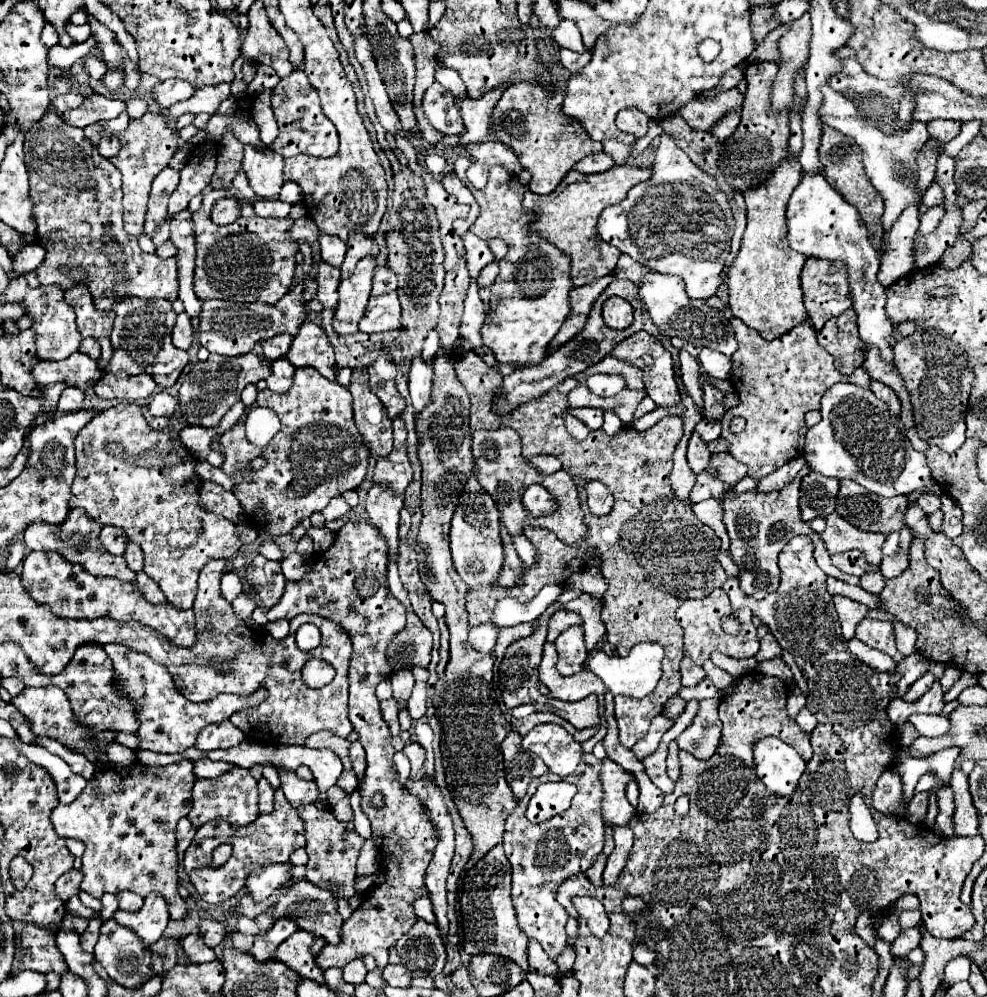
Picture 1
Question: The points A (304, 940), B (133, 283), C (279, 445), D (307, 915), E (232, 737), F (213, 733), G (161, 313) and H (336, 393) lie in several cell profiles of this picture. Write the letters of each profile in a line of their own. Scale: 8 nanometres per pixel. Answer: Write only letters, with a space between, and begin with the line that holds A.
A
B
C H
D
E F
G

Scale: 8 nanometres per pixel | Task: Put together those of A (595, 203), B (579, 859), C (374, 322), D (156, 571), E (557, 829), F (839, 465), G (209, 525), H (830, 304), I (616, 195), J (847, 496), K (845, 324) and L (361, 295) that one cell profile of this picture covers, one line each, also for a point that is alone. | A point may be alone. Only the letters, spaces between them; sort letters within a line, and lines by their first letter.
A I
B E
C
D G
F
H
J
K
L

